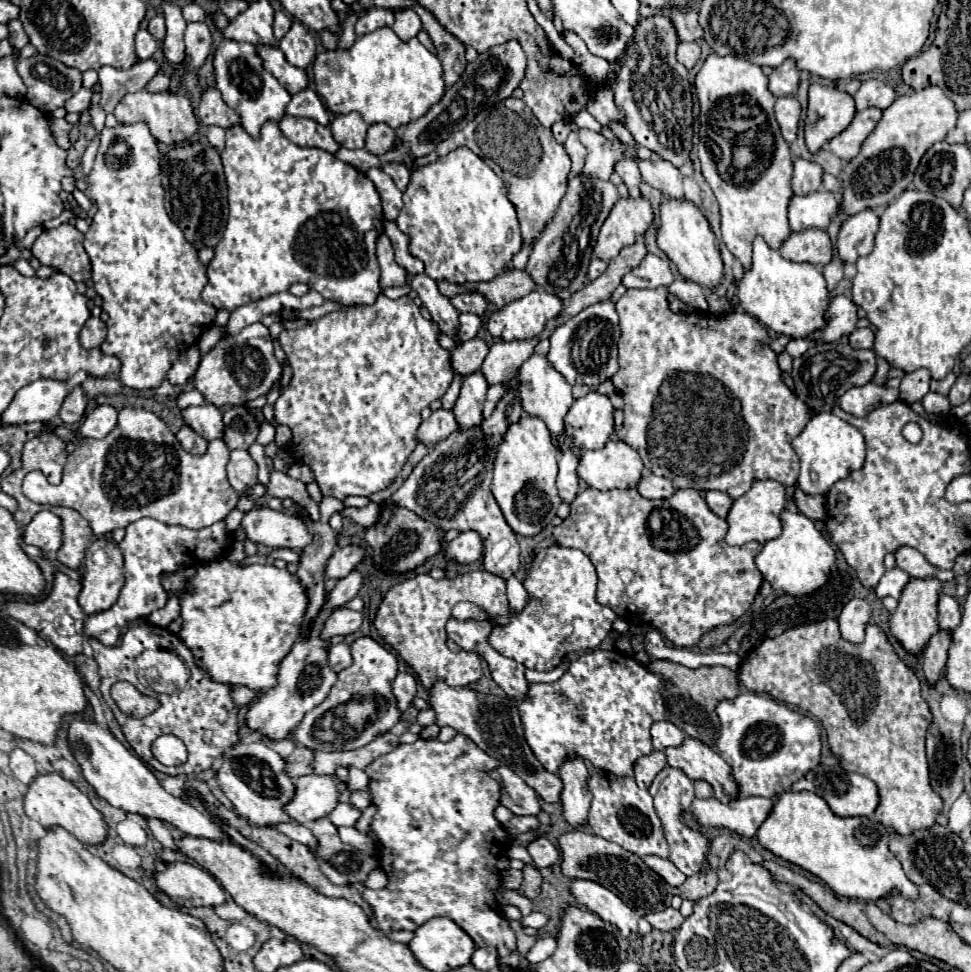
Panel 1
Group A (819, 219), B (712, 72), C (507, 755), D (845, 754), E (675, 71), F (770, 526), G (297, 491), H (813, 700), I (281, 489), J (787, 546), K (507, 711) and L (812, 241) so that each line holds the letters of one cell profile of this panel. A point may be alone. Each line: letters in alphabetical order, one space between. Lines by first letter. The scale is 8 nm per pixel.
A
B
C K
D H
E
F
G I
J
L

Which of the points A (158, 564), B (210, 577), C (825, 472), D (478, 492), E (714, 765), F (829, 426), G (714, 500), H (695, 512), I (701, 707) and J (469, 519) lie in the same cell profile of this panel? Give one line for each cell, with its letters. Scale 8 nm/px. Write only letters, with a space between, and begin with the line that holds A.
A
B
C F
D J
E
G
H
I

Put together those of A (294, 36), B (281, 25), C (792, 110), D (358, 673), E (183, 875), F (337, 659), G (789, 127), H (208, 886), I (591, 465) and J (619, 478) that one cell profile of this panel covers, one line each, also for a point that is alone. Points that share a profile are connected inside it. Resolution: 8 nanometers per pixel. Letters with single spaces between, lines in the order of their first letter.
A
B
C G
D
E H
F
I J

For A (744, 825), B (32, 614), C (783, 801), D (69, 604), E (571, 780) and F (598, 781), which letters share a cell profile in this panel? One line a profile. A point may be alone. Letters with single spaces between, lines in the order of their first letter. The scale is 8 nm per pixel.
A
B D
C
E
F

